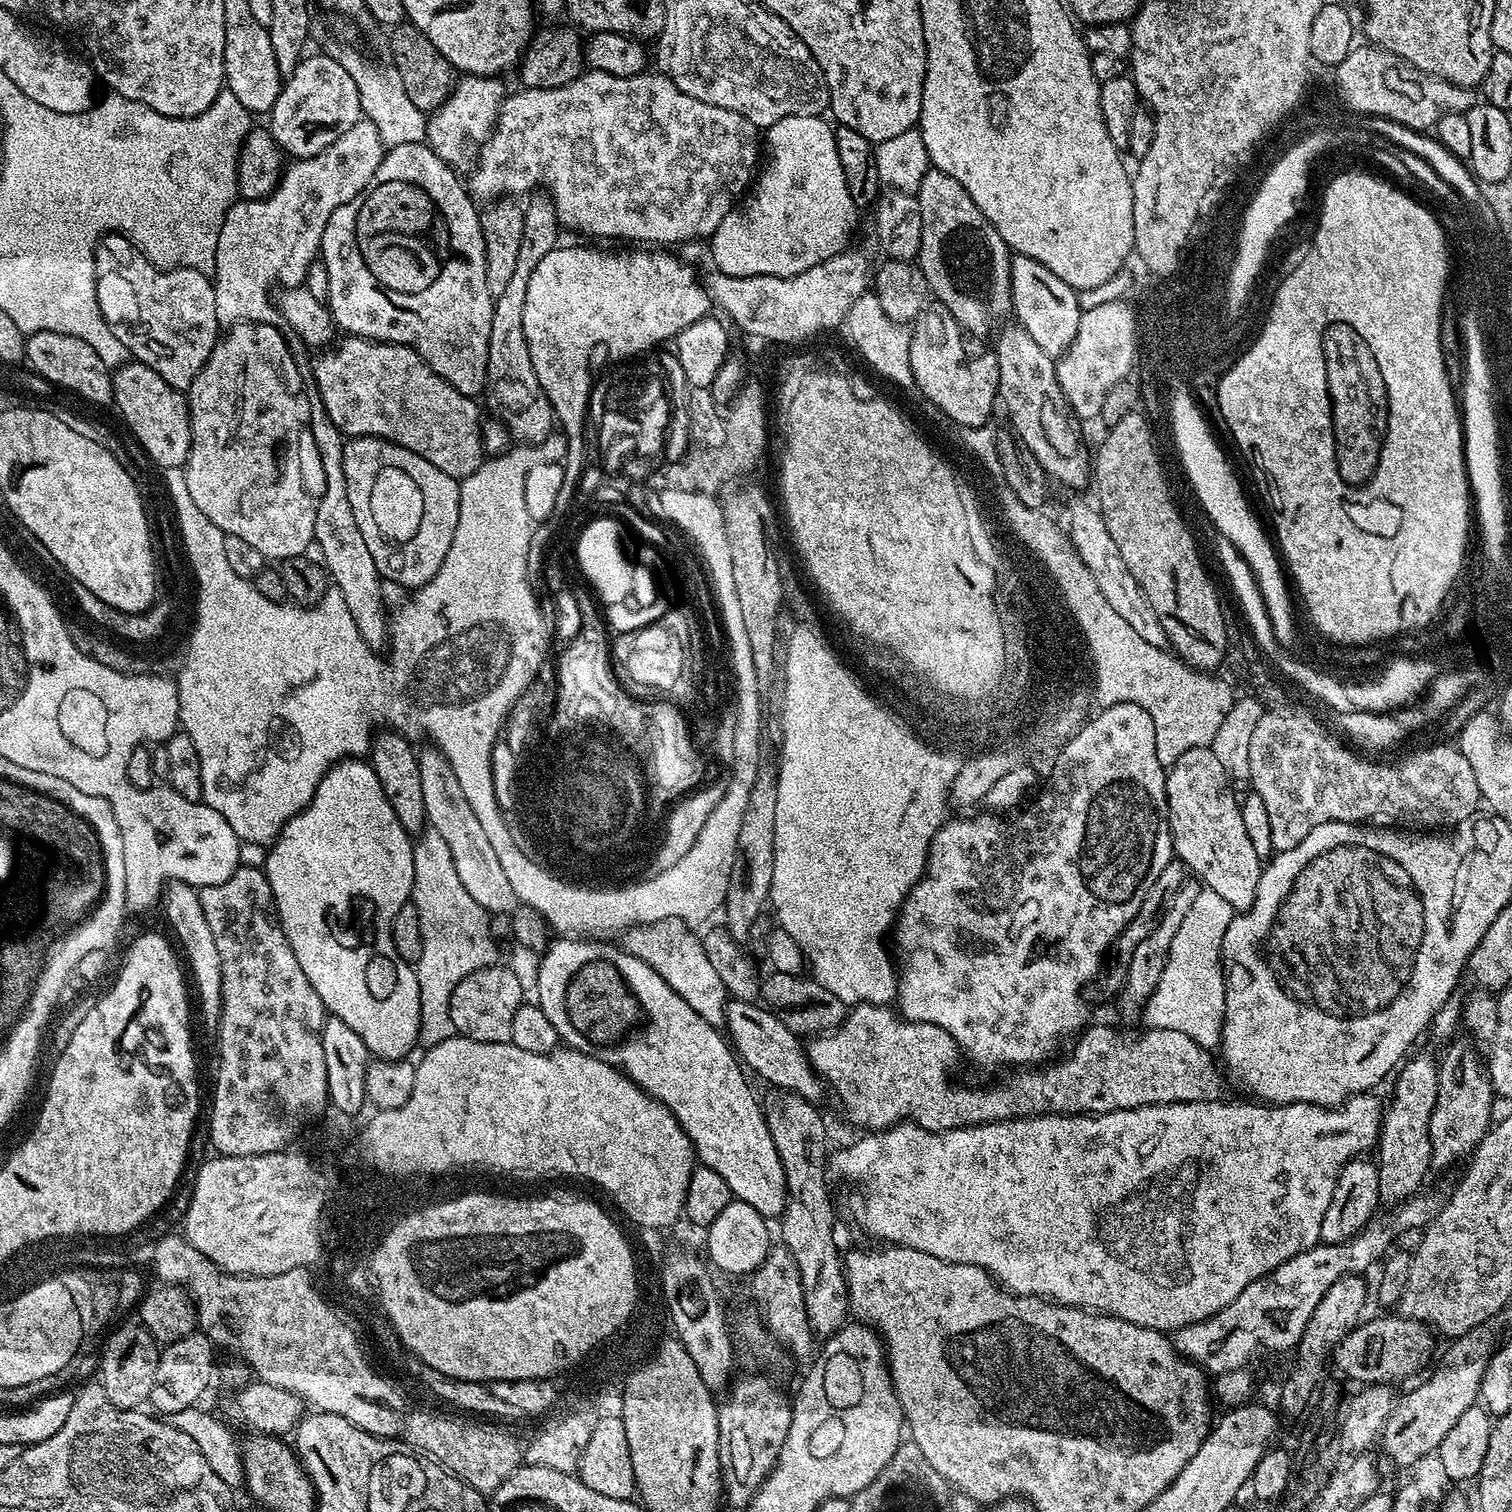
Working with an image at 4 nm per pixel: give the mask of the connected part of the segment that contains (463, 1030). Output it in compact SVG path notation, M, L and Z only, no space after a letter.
M493 966L474 970L454 986L454 994L450 994L448 1009L450 1022L454 1022L456 1032L470 1038L474 1042L494 1042L507 1044L510 1041L510 1030L514 1023L514 1014L518 1006L525 1003L524 984L520 976L512 968Z

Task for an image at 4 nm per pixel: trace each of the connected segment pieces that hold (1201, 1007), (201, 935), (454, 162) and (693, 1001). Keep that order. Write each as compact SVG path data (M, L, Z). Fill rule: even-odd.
M1204 888L1190 906L1190 914L1182 918L1182 926L1178 926L1178 934L1170 942L1168 960L1162 970L1162 978L1154 990L1154 994L1143 1005L1144 1024L1150 1028L1162 1030L1182 1030L1186 1038L1192 1038L1198 1046L1212 1050L1220 1043L1220 1031L1224 1025L1224 970L1220 959L1222 938L1226 934L1226 926L1230 926L1234 909L1226 898L1214 894L1214 890Z
M177 880L171 881L162 892L164 916L172 927L171 935L176 935L175 943L180 943L179 951L184 951L187 971L190 973L194 992L200 995L200 1012L208 1024L215 1025L220 1019L220 991L222 990L222 958L218 958L218 946L214 946L214 934L210 934L210 925L206 923L206 914L202 914L202 902L197 889L190 884ZM188 959L188 964L187 960ZM196 983L196 988L195 984Z
M461 75L451 94L440 103L440 109L427 117L427 145L438 158L451 165L453 169L460 170L468 159L471 161L477 155L478 147L492 133L496 115L500 112L506 95L502 81L503 79L494 76Z
M663 920L627 929L625 936L628 937L622 941L622 947L624 951L634 954L634 958L640 958L646 966L653 968L666 982L666 986L670 986L670 990L677 992L686 1002L686 1006L690 1006L690 1010L702 1014L706 1022L720 1026L724 1023L724 1006L730 997L724 988L722 978L718 978L718 970L714 970L714 966L710 966L710 960L706 958L701 937L695 936L692 932L695 931L682 920Z

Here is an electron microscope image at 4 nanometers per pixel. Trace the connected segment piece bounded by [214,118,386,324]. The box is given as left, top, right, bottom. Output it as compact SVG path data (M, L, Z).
M361 119L354 126L350 126L350 130L346 130L346 134L342 138L338 138L326 150L322 150L316 156L305 156L297 159L295 162L289 163L285 167L280 183L276 185L276 191L271 192L265 200L245 200L237 199L232 209L224 215L222 222L222 230L218 234L218 250L216 251L216 271L214 273L214 306L216 313L221 322L255 322L257 324L276 324L278 320L278 308L274 303L274 296L268 291L275 284L279 286L300 286L303 285L306 278L306 270L310 270L312 263L320 256L320 243L322 242L322 234L326 230L326 222L330 222L330 214L334 214L334 210L338 210L338 206L342 206L346 202L350 202L350 198L354 198L365 186L370 182L370 178L374 178L374 170L378 170L378 166L382 162L386 149L383 142L378 138L378 130L374 126L374 122Z

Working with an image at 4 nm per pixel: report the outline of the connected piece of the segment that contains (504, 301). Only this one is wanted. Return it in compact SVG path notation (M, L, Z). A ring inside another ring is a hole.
M534 194L529 204L523 205L522 246L518 246L518 263L506 290L495 297L490 318L490 350L486 366L486 382L482 393L483 403L495 419L500 420L513 441L521 445L542 444L554 432L552 407L534 374L534 362L530 362L530 346L526 346L526 330L522 330L522 306L526 306L526 289L530 287L530 274L534 266L546 258L558 246L556 240L562 233L556 222L552 199L546 194Z

